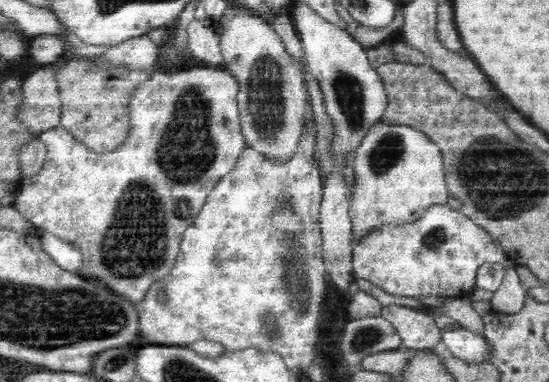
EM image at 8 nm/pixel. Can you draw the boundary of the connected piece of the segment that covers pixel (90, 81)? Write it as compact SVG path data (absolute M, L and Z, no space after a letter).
M91 58L71 59L54 71L61 98L60 125L71 133L75 139L82 140L88 149L95 153L107 153L119 149L128 134L127 104L132 89L145 81L152 69L127 69L126 67L109 67L101 69L92 65Z

